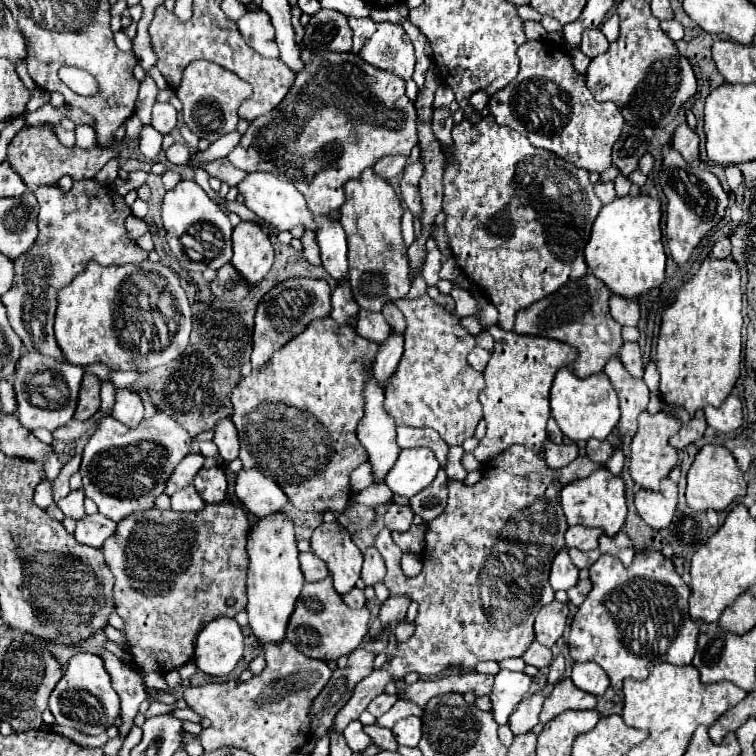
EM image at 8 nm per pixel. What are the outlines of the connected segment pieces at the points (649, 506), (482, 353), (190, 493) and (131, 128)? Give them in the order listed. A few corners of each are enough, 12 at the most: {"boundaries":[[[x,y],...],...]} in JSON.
{"boundaries":[[[668,476],[660,490],[638,490],[642,520],[660,530],[676,512],[678,486]],[[480,346],[470,352],[468,364],[484,372],[490,354]],[[194,486],[172,496],[172,510],[200,512],[206,504]],[[133,114],[124,123],[125,137],[134,139],[139,136],[143,125]]]}

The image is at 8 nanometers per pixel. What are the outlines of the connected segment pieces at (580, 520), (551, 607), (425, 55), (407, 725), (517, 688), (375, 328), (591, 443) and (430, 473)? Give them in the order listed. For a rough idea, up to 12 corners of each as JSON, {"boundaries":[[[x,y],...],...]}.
{"boundaries":[[[608,468],[566,484],[566,522],[618,534],[624,480]],[[568,604],[542,606],[534,624],[536,640],[548,648],[564,634]],[[406,20],[402,28],[416,48],[414,82],[424,88],[432,50],[426,36]],[[420,716],[396,722],[398,744],[418,746],[422,738]],[[500,670],[494,678],[492,714],[502,726],[528,694],[534,678]],[[360,310],[356,332],[384,342],[392,330],[382,314]],[[588,440],[586,454],[592,462],[606,464],[614,454],[612,444]],[[424,446],[402,450],[386,484],[412,498],[440,464]]]}

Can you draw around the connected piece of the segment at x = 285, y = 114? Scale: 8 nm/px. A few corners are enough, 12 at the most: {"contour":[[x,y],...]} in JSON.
{"contour":[[316,54],[228,160],[290,180],[314,216],[410,154],[404,80]]}

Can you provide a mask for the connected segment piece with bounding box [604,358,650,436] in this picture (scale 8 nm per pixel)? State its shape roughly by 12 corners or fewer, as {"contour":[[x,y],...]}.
{"contour":[[620,358],[604,372],[620,398],[614,434],[632,436],[650,390],[624,370]]}

